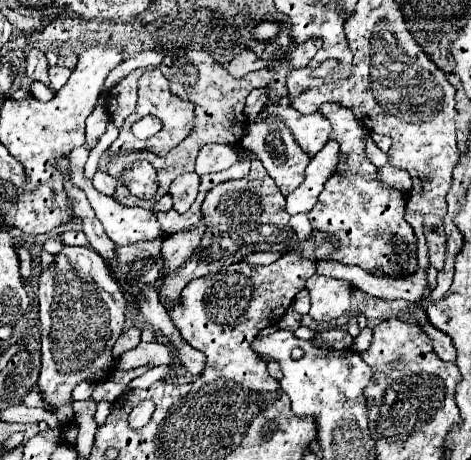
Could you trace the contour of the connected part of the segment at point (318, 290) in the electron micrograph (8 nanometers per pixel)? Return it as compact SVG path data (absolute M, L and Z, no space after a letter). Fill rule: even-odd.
M310 276L306 290L310 292L310 316L318 322L340 318L350 314L350 284L346 280L330 276Z

